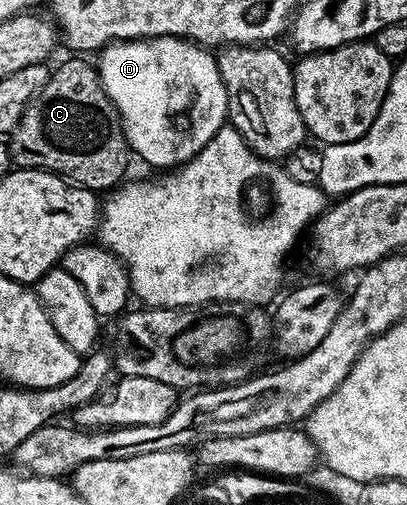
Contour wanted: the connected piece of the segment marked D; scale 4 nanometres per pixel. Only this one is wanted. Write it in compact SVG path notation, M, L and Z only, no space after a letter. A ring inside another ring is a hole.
M151 36L148 40L123 40L107 44L100 56L101 64L99 63L99 71L101 81L111 98L111 102L117 107L118 114L121 115L121 125L125 131L129 147L136 155L138 152L151 167L165 168L161 170L173 170L182 164L186 164L192 156L199 154L199 150L203 150L203 146L207 146L207 142L211 142L211 138L215 138L215 134L220 128L226 127L229 114L227 90L223 86L223 78L217 65L217 57L208 47L195 44L191 40L183 40L180 36Z

